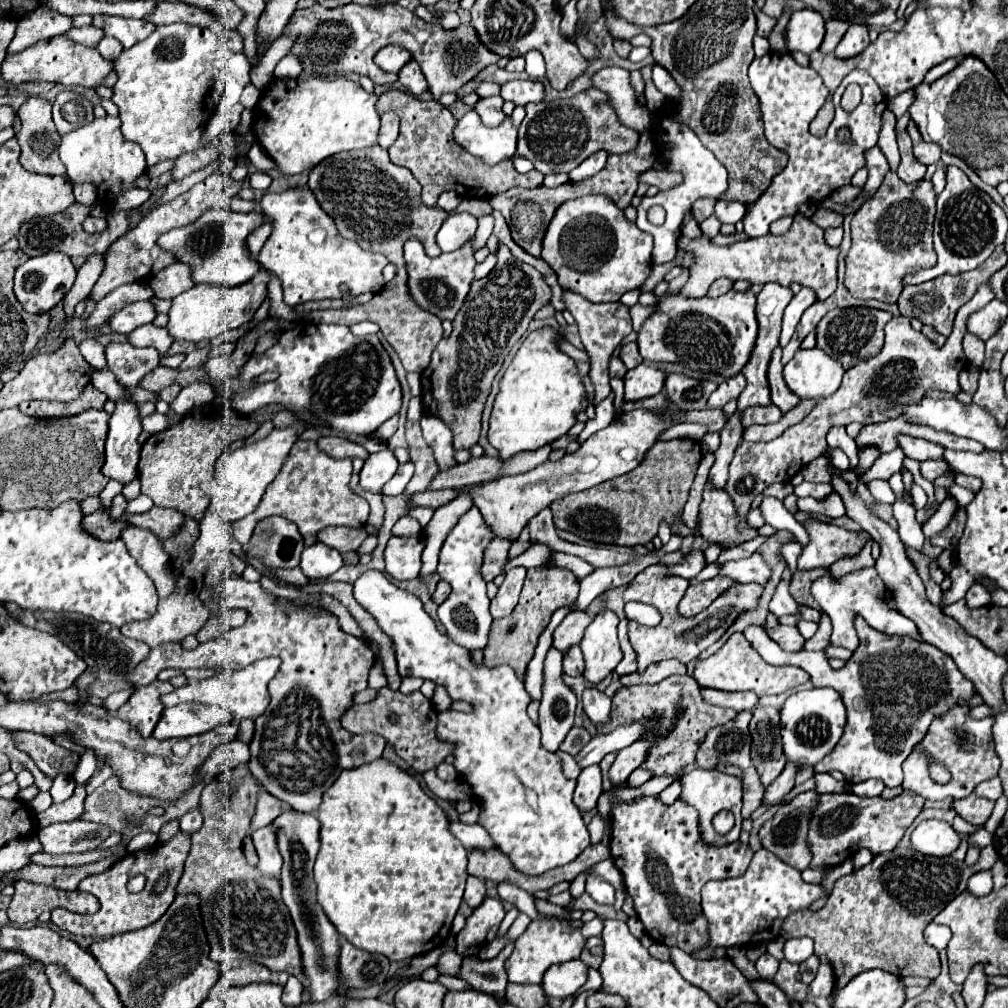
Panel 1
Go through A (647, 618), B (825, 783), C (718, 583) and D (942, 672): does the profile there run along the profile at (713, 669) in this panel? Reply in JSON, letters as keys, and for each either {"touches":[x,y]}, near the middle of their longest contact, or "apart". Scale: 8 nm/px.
{"A":"apart","B":"apart","C":"apart","D":{"touches":[770,663]}}

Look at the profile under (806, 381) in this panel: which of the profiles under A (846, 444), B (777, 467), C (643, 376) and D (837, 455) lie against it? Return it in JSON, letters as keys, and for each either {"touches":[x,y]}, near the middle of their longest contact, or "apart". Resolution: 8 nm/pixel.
{"A":"apart","B":{"touches":[837,390]},"C":"apart","D":"apart"}

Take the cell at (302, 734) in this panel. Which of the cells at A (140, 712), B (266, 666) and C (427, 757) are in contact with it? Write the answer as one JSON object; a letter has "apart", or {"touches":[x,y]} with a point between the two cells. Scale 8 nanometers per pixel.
{"A":{"touches":[146,685]},"B":{"touches":[269,680]},"C":{"touches":[362,733]}}

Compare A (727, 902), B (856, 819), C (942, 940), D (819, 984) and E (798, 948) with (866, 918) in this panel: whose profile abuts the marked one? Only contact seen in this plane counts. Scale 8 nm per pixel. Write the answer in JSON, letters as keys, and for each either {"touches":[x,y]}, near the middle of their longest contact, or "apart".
{"A":{"touches":[791,914]},"B":{"touches":[885,852]},"C":{"touches":[924,937]},"D":{"touches":[832,972]},"E":{"touches":[807,937]}}

